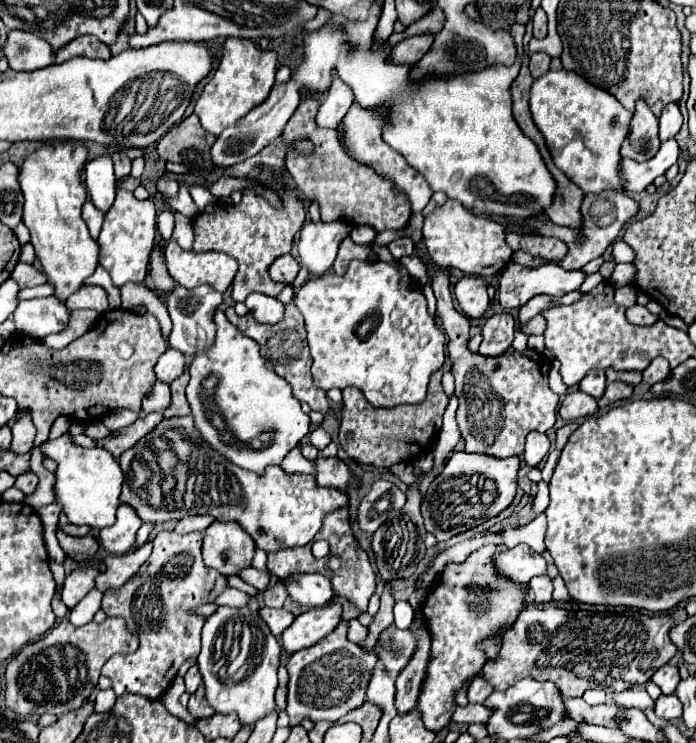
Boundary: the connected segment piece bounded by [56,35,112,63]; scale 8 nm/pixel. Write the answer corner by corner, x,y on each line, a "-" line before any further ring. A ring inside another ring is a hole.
84,35
84,37
76,37
72,43
68,43
64,49
60,49
56,53
56,63
64,63
72,57
100,57
100,59
108,59
112,53
108,49
108,45
104,45
100,39
92,37
92,35

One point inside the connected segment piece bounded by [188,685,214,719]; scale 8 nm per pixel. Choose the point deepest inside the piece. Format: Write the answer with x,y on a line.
197,705

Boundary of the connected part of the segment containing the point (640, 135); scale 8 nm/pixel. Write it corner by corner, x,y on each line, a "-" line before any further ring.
636,103
636,113
630,123
630,135
622,143
622,157
634,161
648,161
660,149
658,119
652,115
646,103

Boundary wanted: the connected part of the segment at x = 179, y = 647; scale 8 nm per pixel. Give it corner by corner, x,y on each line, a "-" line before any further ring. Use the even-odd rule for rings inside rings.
160,531
154,537
154,551
140,571
120,591
104,593
104,613
108,617
122,617
128,631
140,641
134,655
114,655
102,667
102,675
112,681
116,695
138,693
148,699
160,699
176,677
178,667
198,657
200,631
206,617
192,611
228,589
228,579
202,563
202,537
202,533
178,535
174,531

